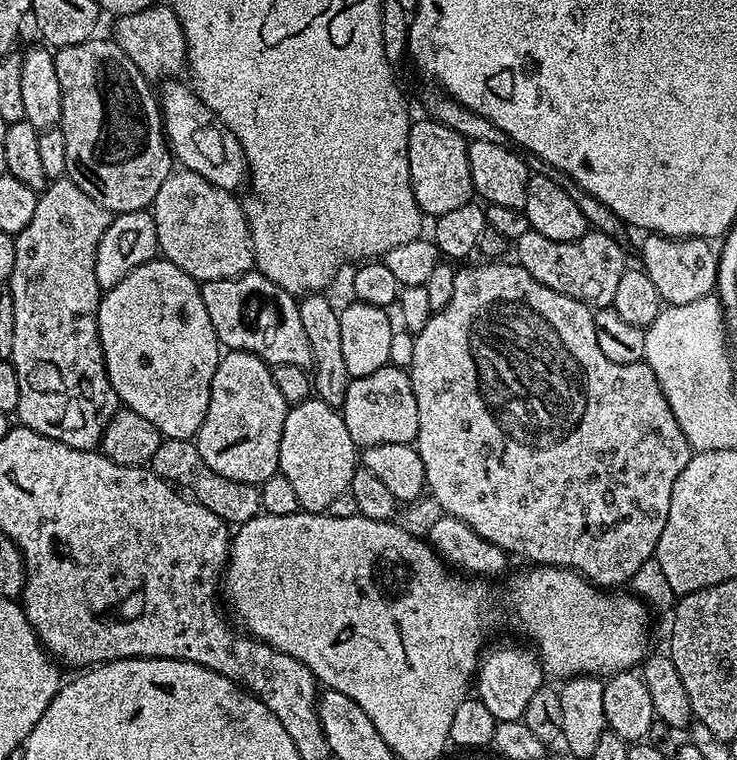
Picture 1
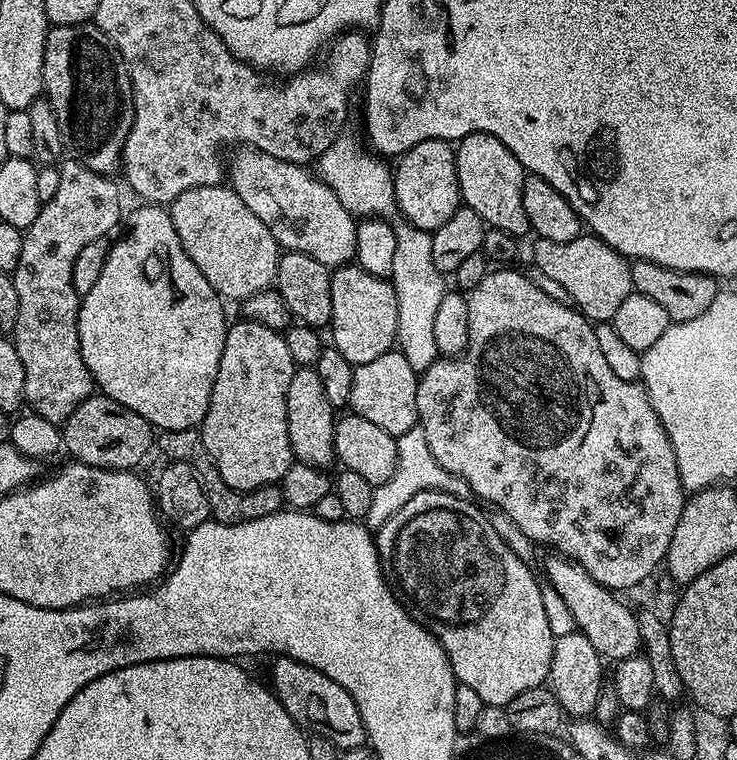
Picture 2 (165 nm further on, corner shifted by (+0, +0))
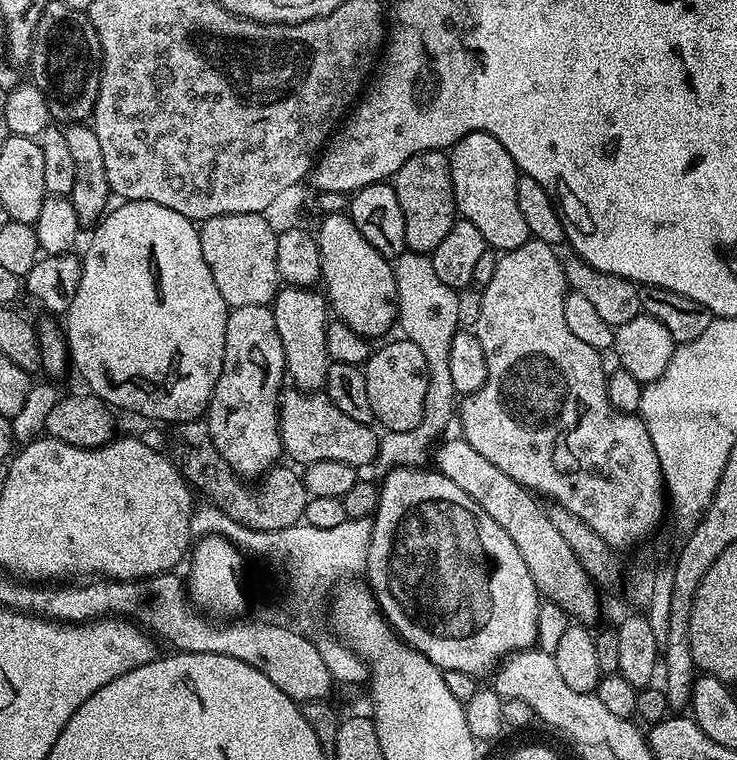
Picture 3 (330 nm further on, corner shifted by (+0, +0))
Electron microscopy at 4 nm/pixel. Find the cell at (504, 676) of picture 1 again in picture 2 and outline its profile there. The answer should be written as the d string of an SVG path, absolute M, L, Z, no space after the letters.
M441 492L414 494L414 498L410 498L410 502L406 502L406 506L402 506L402 510L394 514L394 518L390 518L390 522L386 522L379 528L374 539L380 555L380 564L384 567L384 575L390 581L391 587L398 593L400 603L412 613L412 617L417 622L436 635L436 641L440 643L442 650L446 650L446 658L452 663L452 673L456 675L457 681L470 686L470 690L474 690L478 698L482 698L484 705L507 708L510 702L514 702L514 698L518 698L518 694L539 688L547 681L550 674L550 662L554 658L556 637L552 635L550 622L546 618L546 606L542 606L544 588L538 576L538 581L536 581L535 574L528 569L531 567L525 561L520 560L518 554L514 554L514 550L510 550L510 546L502 542L502 538L498 538L498 530L494 530L494 526L488 521L485 509L475 507L480 506L470 500L454 498L454 494L442 494Z

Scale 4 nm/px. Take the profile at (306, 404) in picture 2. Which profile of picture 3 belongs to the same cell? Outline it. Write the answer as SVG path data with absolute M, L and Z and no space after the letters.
M284 286L277 291L270 305L274 314L274 326L278 326L278 338L282 338L284 370L291 387L298 392L319 392L323 389L328 373L326 329L330 319L328 301L323 291L311 288Z

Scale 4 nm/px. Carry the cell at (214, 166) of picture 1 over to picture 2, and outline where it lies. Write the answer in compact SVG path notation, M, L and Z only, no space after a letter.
M244 150L228 164L228 182L242 202L273 234L281 249L289 252L310 254L318 262L329 268L337 268L355 259L357 248L357 221L351 212L342 206L338 196L326 186L319 177L308 172L303 165L288 163L284 159L274 158L264 152Z

